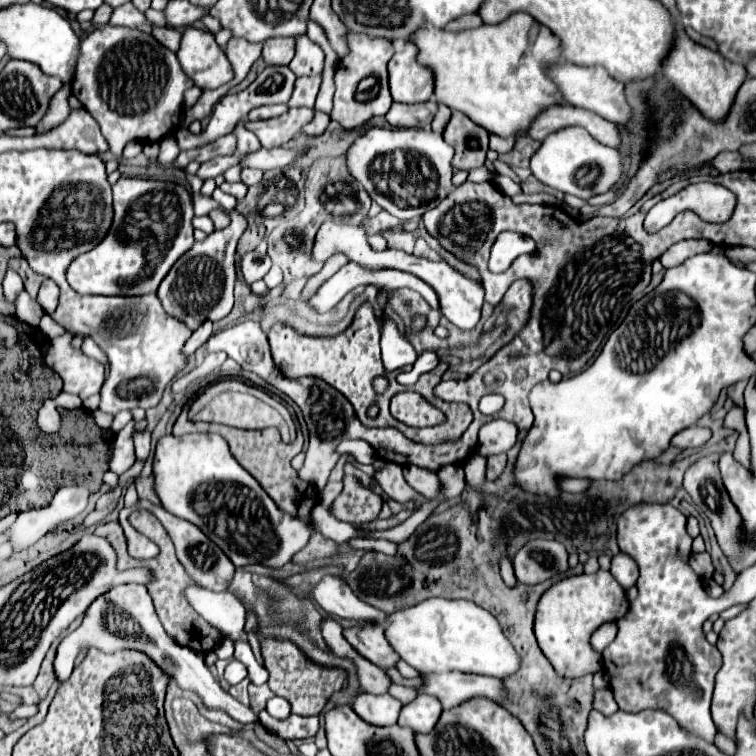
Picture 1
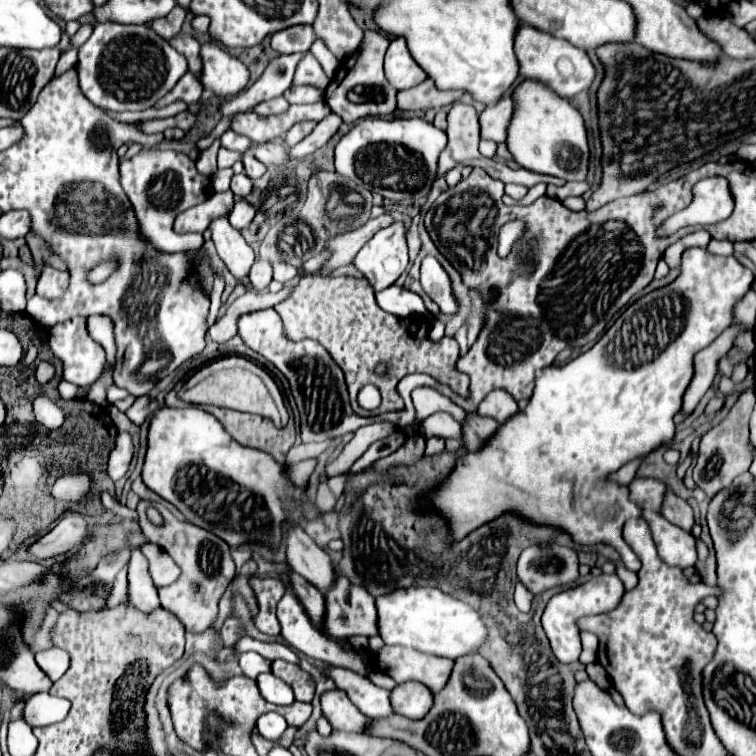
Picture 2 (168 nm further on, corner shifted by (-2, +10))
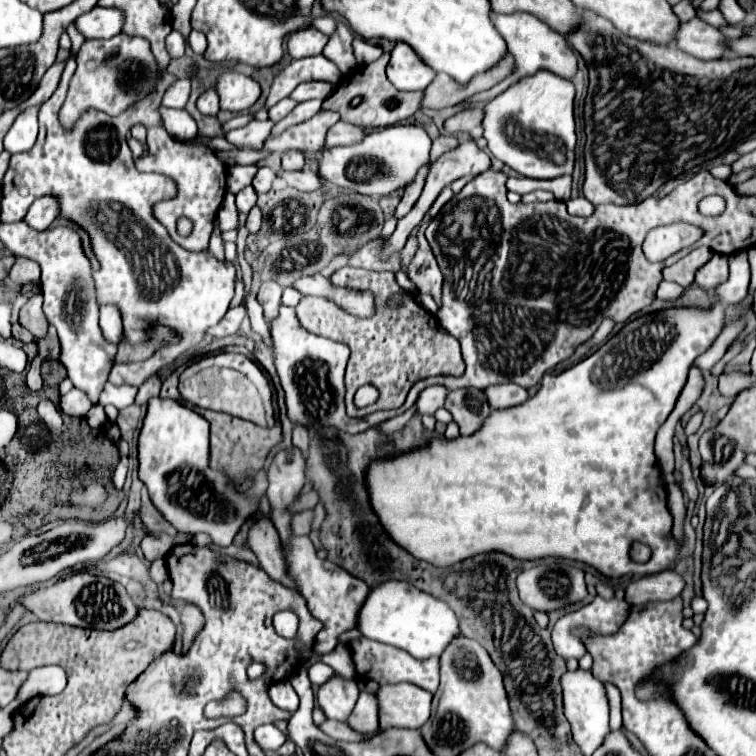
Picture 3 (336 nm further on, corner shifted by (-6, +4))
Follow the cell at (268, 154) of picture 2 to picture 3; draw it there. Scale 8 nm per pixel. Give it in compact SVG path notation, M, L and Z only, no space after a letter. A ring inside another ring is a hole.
M305 168L301 172L281 172L281 176L287 180L289 186L299 188L301 192L315 192L321 188L319 176L315 176L315 172L311 172L309 168Z

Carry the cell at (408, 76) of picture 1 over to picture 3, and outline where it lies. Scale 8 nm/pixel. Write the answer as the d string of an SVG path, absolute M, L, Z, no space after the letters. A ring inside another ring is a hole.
M397 42L387 66L387 78L399 90L425 90L433 82L435 70L423 64L409 44Z

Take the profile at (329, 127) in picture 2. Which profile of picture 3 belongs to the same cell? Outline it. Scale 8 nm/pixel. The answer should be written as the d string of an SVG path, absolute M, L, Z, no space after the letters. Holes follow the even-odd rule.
M337 122L329 132L327 132L327 140L325 140L325 148L329 150L333 146L345 146L345 144L357 144L363 138L365 130L347 122Z

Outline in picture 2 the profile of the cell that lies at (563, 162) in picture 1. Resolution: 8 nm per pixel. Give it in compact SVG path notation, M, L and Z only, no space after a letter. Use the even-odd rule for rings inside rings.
M525 80L515 92L515 114L507 134L507 148L515 162L531 172L557 176L563 180L585 180L589 172L589 140L583 116L551 88L535 80Z

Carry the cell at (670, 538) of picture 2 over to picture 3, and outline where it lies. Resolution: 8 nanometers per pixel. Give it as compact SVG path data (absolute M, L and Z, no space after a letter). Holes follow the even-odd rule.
M735 252L735 256L729 256L729 280L721 286L717 286L717 294L721 298L719 304L715 304L711 310L695 310L695 308L671 308L663 310L657 314L645 314L641 318L635 318L627 322L621 332L617 332L613 338L609 338L595 354L589 358L581 360L573 368L561 372L561 374L545 374L541 378L539 390L527 398L519 406L503 408L503 410L491 410L491 416L483 422L483 428L479 432L473 432L471 436L457 436L453 440L447 438L431 438L427 446L415 448L411 452L391 456L391 458L377 458L367 466L367 492L371 492L371 506L375 508L375 514L379 516L379 522L387 532L391 532L391 540L411 552L417 560L425 560L437 568L447 568L451 564L463 562L471 556L477 556L479 552L507 552L507 556L515 556L517 560L539 560L539 558L567 558L575 562L583 562L605 574L607 578L621 578L625 574L657 574L665 570L677 554L675 538L671 536L671 514L667 508L667 488L661 478L661 468L655 466L657 458L653 452L655 444L655 434L659 426L665 422L665 418L671 414L675 408L675 402L687 382L687 374L691 368L691 362L703 354L717 338L717 334L723 328L723 312L727 306L741 302L747 292L749 292L749 262L747 262L747 252ZM593 446L593 488L589 480L589 470L591 470L591 458L587 450ZM633 542L643 542L651 548L651 558L645 564L637 564L631 560L631 544Z

